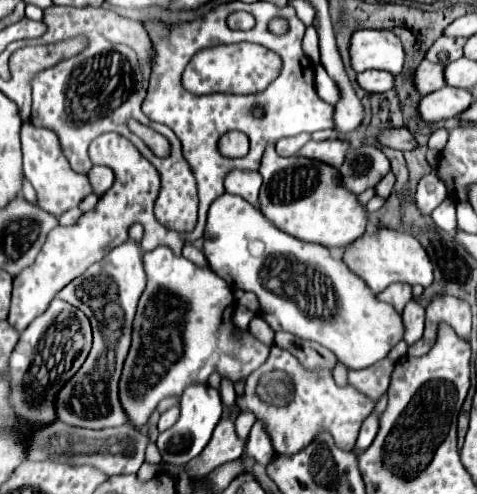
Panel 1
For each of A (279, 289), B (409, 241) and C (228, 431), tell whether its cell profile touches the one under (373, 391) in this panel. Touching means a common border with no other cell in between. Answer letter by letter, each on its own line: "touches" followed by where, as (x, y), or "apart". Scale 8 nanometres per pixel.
A: touches (367, 366)
B: apart
C: apart

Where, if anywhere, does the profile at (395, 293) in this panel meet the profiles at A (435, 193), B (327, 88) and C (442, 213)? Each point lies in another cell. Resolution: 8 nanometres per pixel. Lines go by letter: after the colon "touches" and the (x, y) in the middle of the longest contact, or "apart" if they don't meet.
A: apart
B: apart
C: apart

